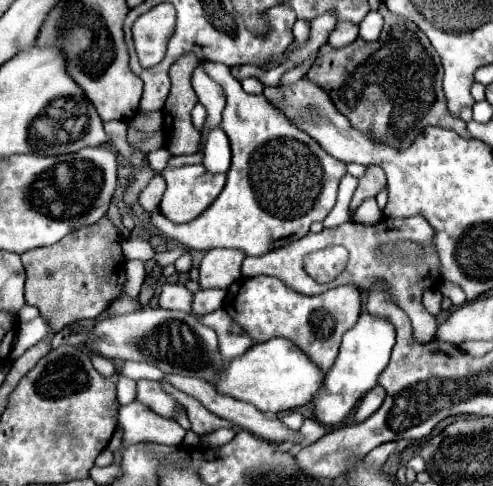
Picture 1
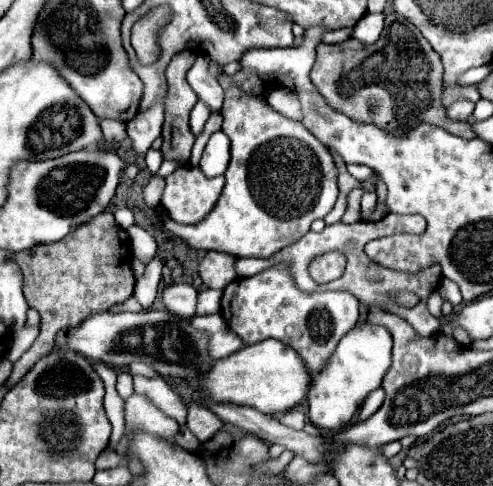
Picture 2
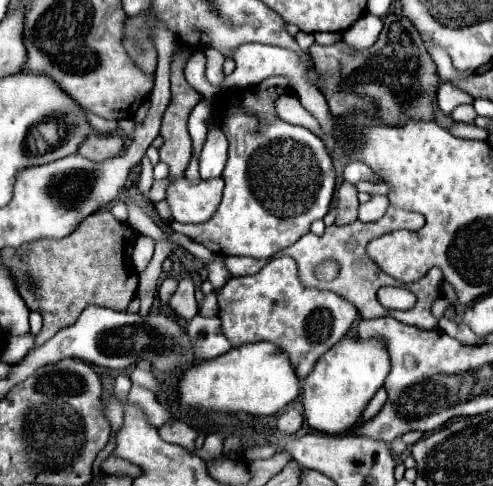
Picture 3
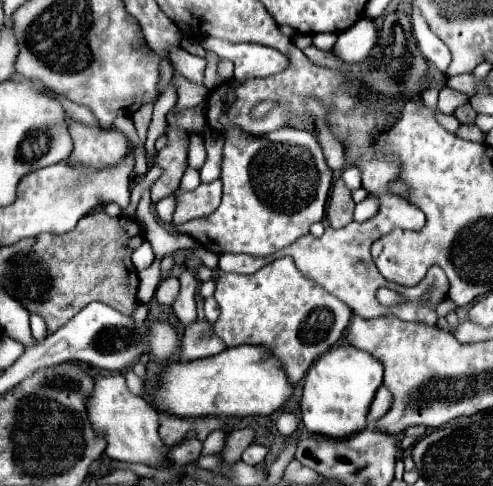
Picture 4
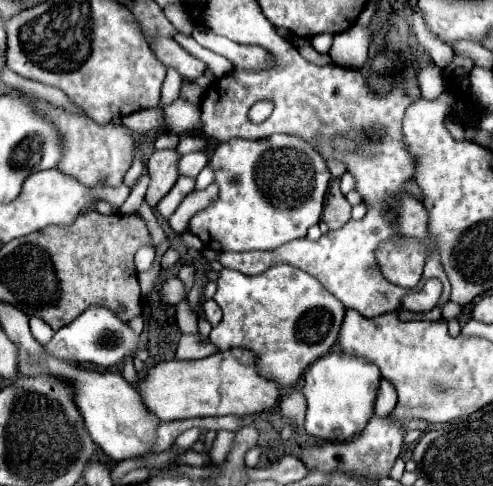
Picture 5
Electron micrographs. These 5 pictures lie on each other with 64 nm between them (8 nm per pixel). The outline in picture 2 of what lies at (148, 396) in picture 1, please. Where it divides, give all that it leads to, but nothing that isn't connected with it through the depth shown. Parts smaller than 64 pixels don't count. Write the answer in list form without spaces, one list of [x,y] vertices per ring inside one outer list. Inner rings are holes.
[[[134,375],[133,385],[138,394],[145,395],[166,415],[174,418],[179,425],[186,424],[187,408],[163,378]]]

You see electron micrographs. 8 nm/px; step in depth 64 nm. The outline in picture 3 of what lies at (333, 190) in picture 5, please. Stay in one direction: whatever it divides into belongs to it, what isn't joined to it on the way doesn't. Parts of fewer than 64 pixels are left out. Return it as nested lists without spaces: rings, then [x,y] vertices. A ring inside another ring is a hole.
[[[342,184],[338,190],[342,190],[340,194],[336,194],[336,224],[344,226],[344,224],[352,224],[358,218],[358,190],[354,186]]]

